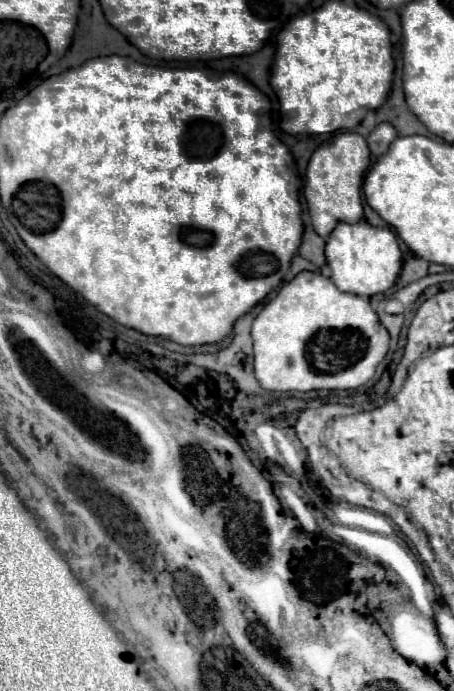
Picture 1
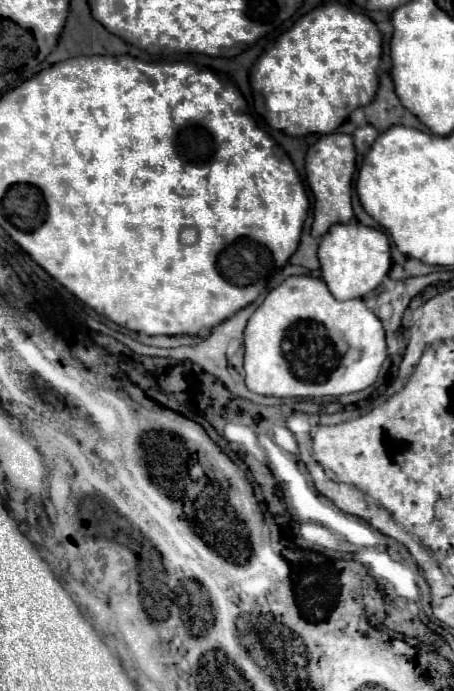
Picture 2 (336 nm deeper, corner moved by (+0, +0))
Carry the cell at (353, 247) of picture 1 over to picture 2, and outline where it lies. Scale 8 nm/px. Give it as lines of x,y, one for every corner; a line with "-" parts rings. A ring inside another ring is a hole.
357,220
349,224
335,224
321,238
319,262
321,262
323,280
327,282
331,294
337,300
363,298
365,294
375,290
391,270
389,240
381,230
367,228

